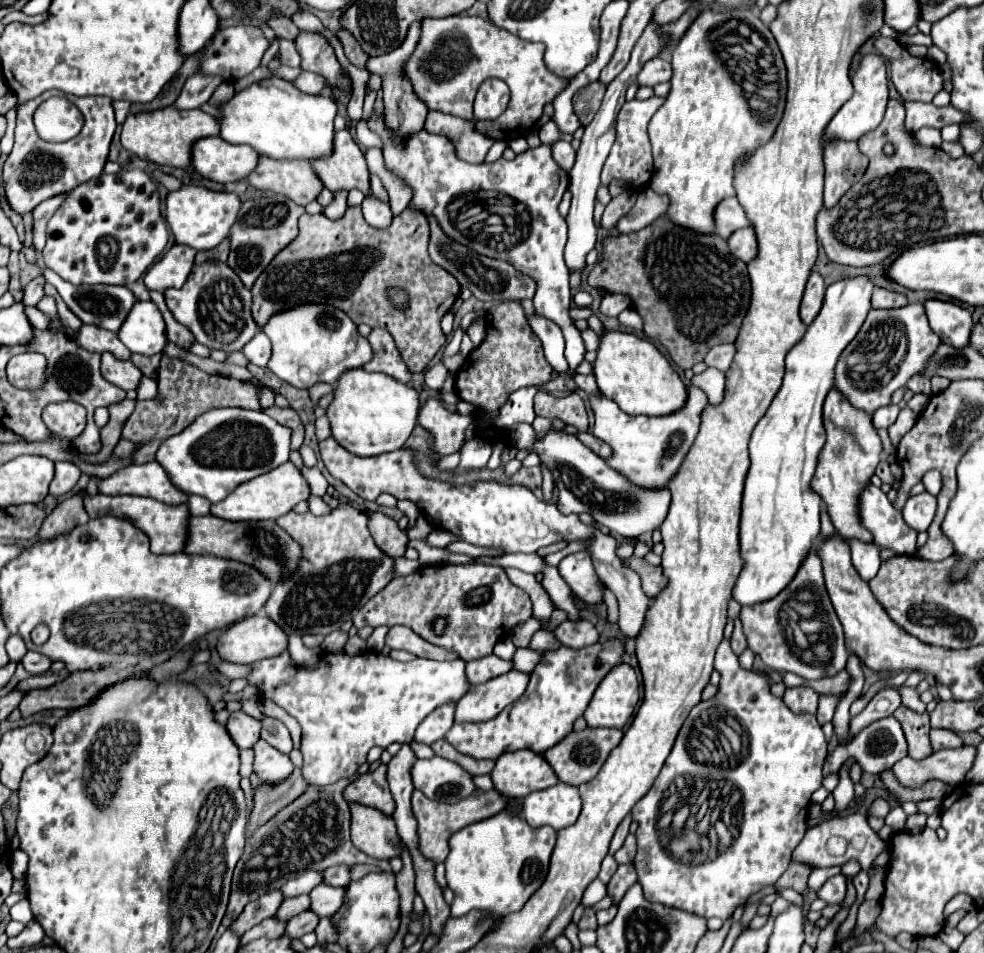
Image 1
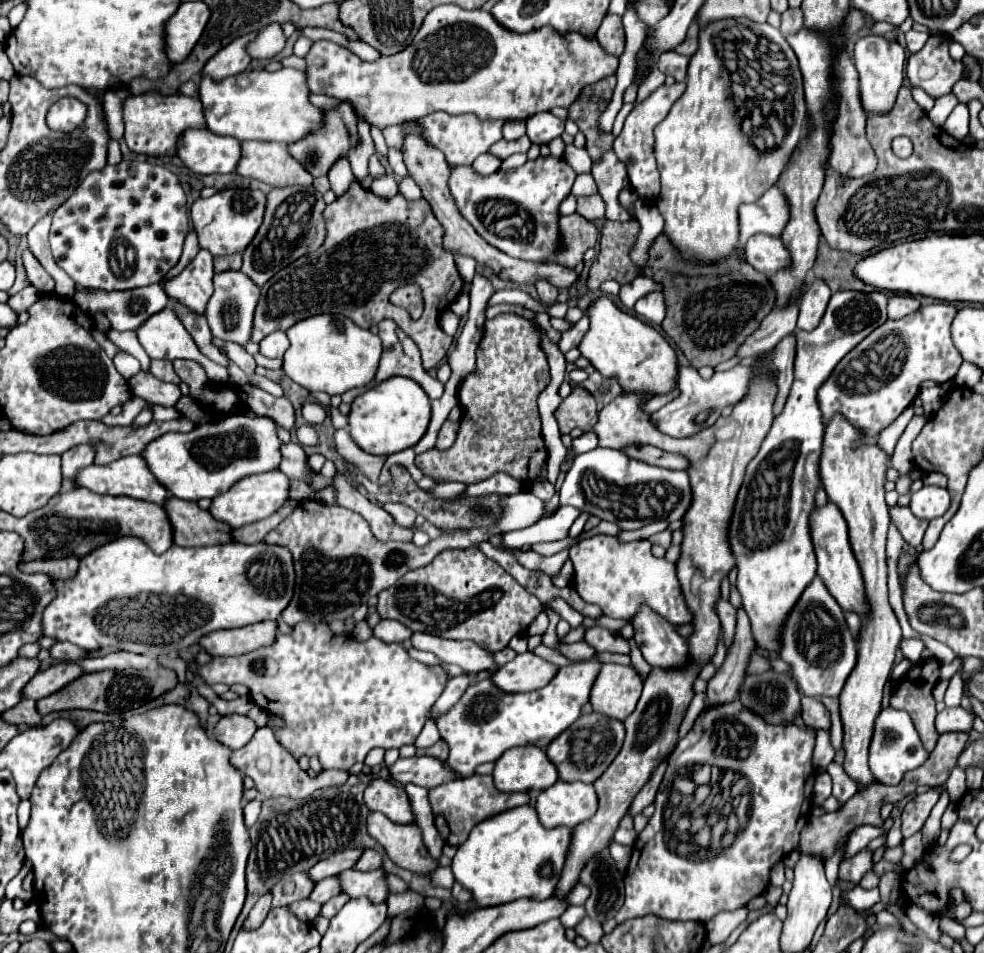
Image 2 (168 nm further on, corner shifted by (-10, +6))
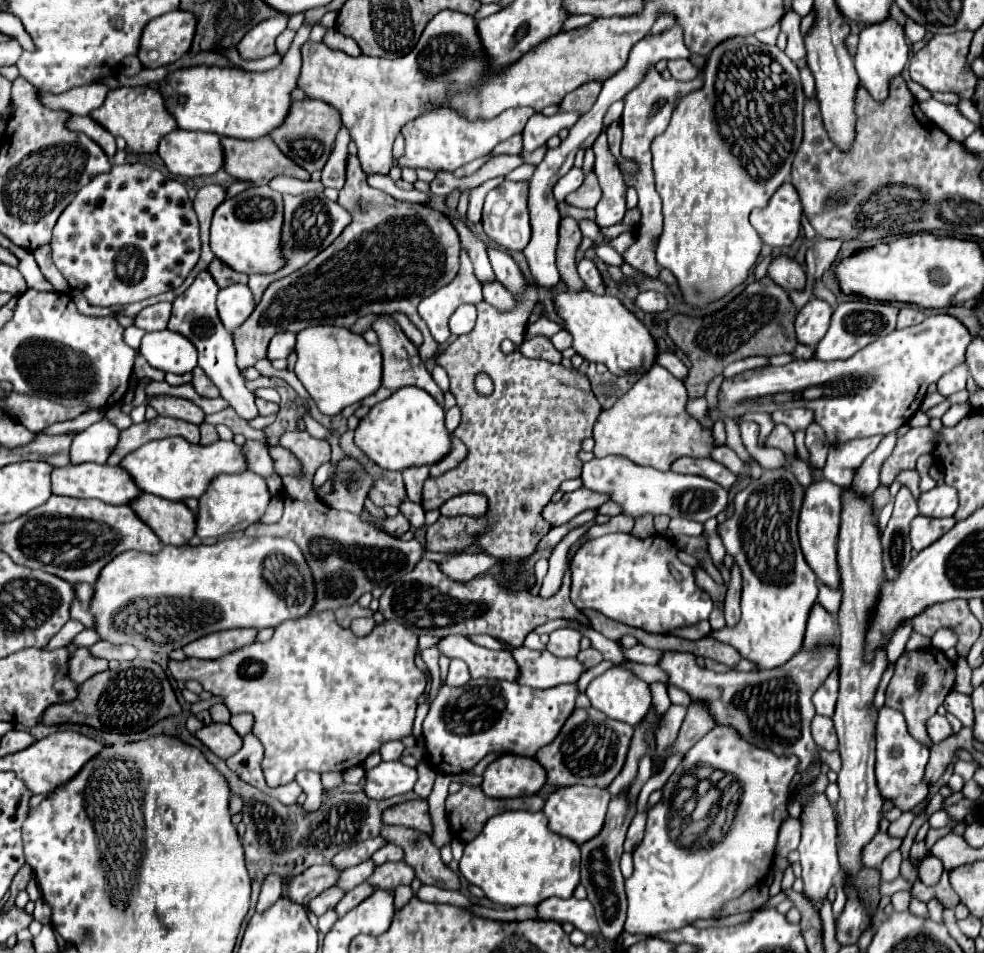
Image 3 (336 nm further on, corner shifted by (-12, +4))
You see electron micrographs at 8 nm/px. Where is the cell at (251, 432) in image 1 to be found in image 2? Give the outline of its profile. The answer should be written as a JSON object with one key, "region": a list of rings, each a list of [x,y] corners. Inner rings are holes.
{"region":[[[233,414],[215,424],[203,424],[187,434],[163,434],[161,438],[149,442],[141,452],[141,458],[149,464],[151,474],[165,486],[175,498],[181,500],[201,500],[215,498],[233,486],[233,482],[275,470],[281,462],[279,438],[275,432],[275,420],[267,416],[241,416]]]}

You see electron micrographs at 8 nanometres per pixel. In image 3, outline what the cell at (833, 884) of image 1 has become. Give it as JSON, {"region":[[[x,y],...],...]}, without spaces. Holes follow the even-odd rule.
{"region":[[[877,832],[875,838],[863,848],[861,852],[861,864],[865,868],[877,868],[885,860],[885,856],[901,846],[901,838],[889,838],[887,834]]]}

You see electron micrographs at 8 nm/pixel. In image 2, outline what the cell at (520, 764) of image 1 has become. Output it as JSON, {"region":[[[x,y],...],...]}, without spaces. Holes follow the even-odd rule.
{"region":[[[519,746],[505,750],[495,762],[493,782],[501,792],[545,790],[559,780],[555,766],[537,746]]]}

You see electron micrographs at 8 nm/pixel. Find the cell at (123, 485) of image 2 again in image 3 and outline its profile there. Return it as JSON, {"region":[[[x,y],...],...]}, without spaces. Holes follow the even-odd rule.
{"region":[[[69,464],[63,468],[53,468],[51,476],[53,494],[73,496],[73,498],[97,498],[107,504],[131,504],[137,500],[143,490],[135,484],[131,474],[121,466],[107,466],[107,464]]]}

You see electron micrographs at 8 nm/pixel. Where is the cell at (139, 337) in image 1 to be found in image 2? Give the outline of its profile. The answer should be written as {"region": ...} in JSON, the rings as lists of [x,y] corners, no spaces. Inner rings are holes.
{"region":[[[165,308],[163,312],[151,316],[151,318],[149,318],[149,320],[137,330],[137,338],[139,338],[143,350],[147,352],[149,358],[171,360],[171,362],[177,360],[177,358],[183,358],[183,360],[195,360],[197,364],[201,364],[201,366],[205,368],[207,378],[209,378],[211,382],[215,382],[215,384],[223,384],[223,382],[227,382],[227,378],[229,378],[229,374],[227,374],[227,370],[225,370],[223,366],[211,362],[209,358],[205,358],[205,356],[199,352],[199,348],[195,346],[193,338],[191,338],[189,332],[185,330],[183,322],[177,318],[177,314],[175,314],[171,308]]]}

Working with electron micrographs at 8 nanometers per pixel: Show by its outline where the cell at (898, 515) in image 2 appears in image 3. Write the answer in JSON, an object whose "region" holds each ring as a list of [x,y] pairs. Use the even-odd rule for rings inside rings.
{"region":[[[917,516],[911,522],[911,544],[913,548],[919,552],[923,548],[927,548],[929,544],[933,544],[939,536],[943,536],[943,532],[951,530],[955,524],[953,518],[927,518],[927,516]]]}

